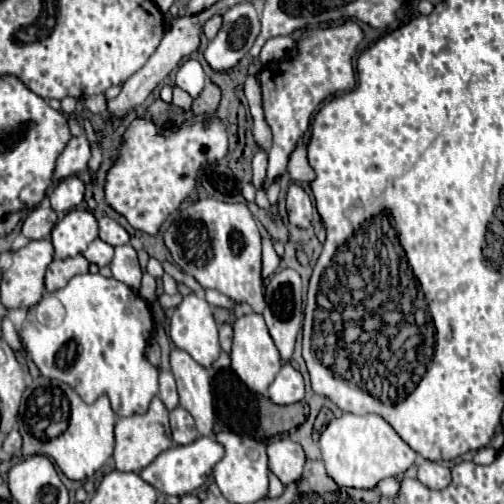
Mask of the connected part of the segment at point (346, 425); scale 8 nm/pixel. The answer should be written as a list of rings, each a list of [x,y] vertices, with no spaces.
[[[343,413],[321,433],[319,447],[327,473],[335,479],[335,483],[357,489],[373,489],[385,477],[399,477],[413,465],[417,457],[417,453],[379,415]]]

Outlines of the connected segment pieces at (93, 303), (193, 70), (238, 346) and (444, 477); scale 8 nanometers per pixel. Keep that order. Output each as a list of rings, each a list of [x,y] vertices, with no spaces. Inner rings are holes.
[[[99,273],[75,275],[63,289],[57,289],[51,295],[55,295],[57,301],[63,305],[61,321],[51,321],[51,317],[39,317],[37,307],[31,307],[27,311],[21,331],[21,341],[33,363],[39,367],[41,375],[71,385],[85,403],[93,403],[101,395],[107,395],[111,401],[111,409],[117,417],[145,413],[151,399],[159,391],[159,369],[153,367],[145,357],[147,341],[153,335],[153,317],[147,301],[143,297],[137,297],[137,293],[131,287],[125,287],[125,283],[113,277],[103,277]]]
[[[193,59],[183,63],[178,69],[175,85],[185,89],[195,99],[205,85],[205,73],[201,64]]]
[[[249,313],[239,317],[233,323],[233,329],[235,329],[235,337],[233,337],[233,349],[231,349],[231,367],[251,391],[265,393],[271,381],[275,379],[277,371],[281,369],[281,357],[265,327],[265,321],[261,319],[259,313]]]
[[[421,461],[417,467],[417,479],[429,489],[445,489],[451,483],[451,471],[441,463]]]

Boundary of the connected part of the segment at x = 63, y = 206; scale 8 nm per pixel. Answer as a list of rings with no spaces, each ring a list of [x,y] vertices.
[[[71,175],[67,179],[61,179],[55,189],[49,191],[49,201],[55,213],[67,213],[75,209],[79,203],[83,203],[85,185],[77,175]]]

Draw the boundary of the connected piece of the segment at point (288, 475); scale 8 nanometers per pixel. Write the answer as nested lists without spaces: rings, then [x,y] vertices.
[[[277,439],[267,445],[269,455],[269,467],[279,477],[283,485],[289,485],[303,475],[305,465],[305,453],[303,447],[291,439]]]

